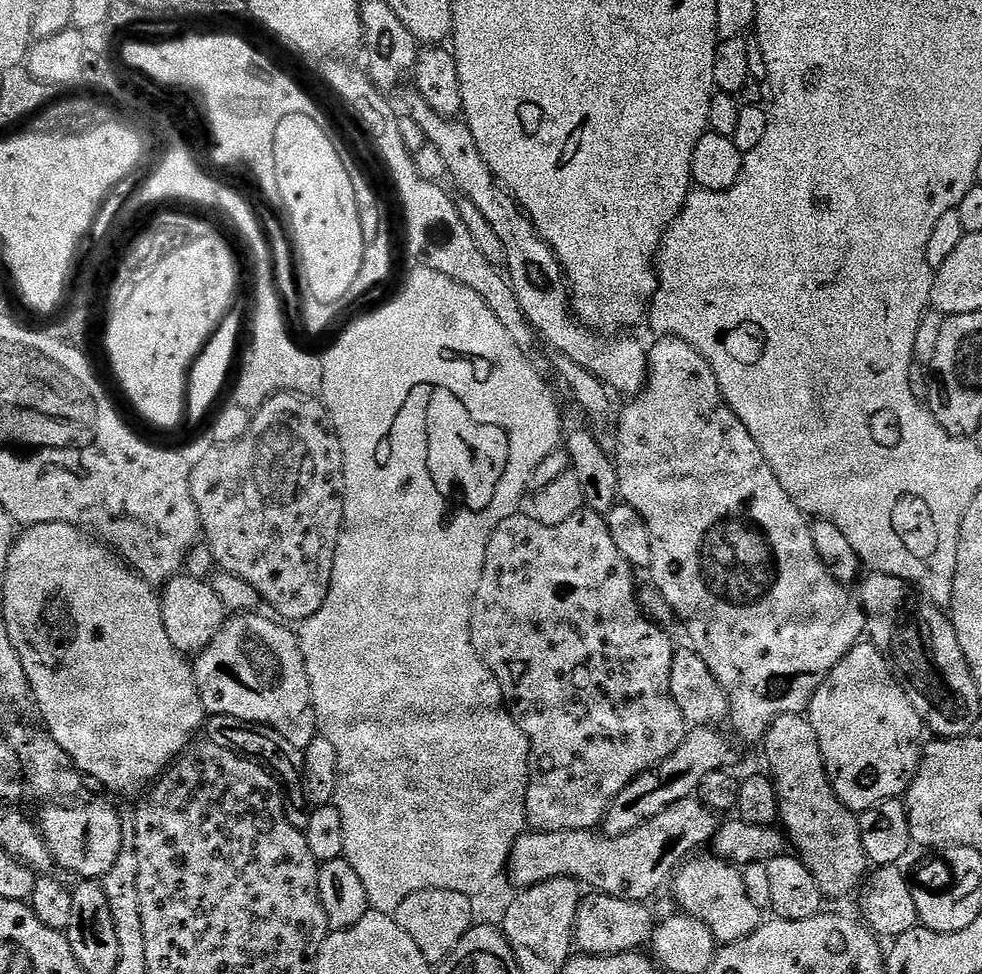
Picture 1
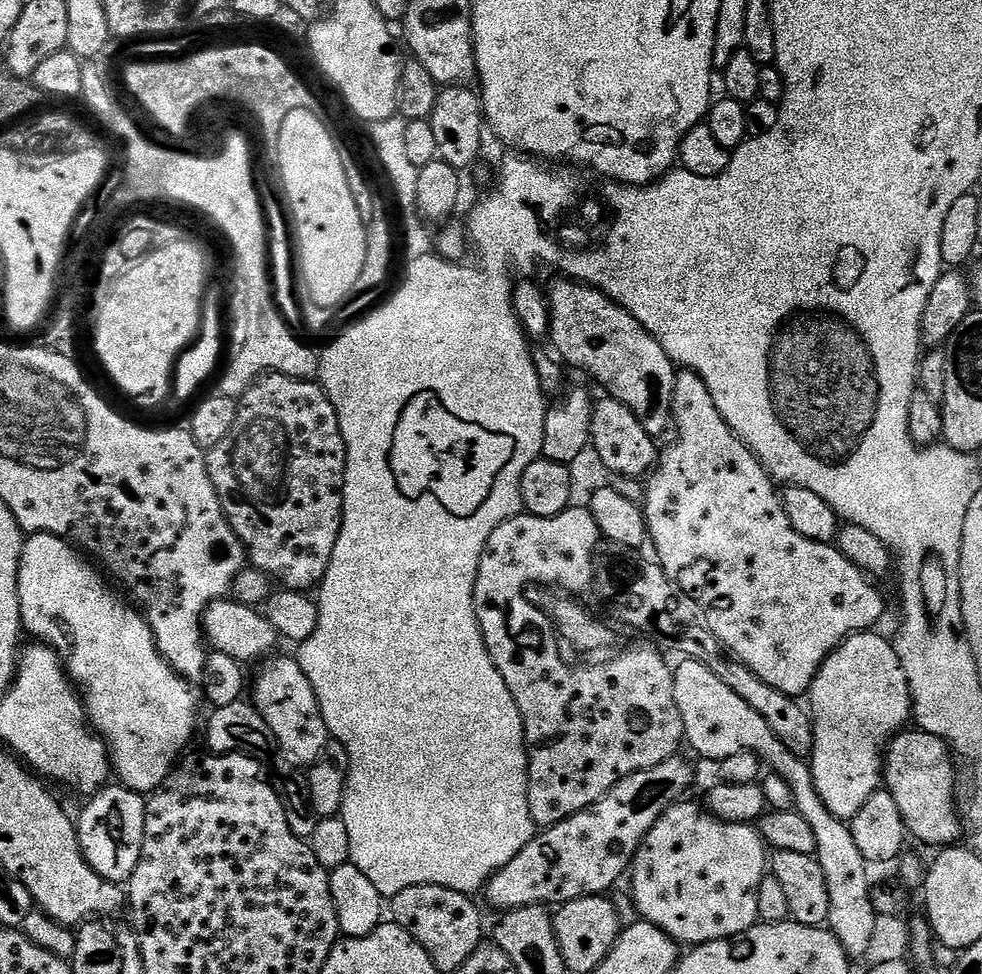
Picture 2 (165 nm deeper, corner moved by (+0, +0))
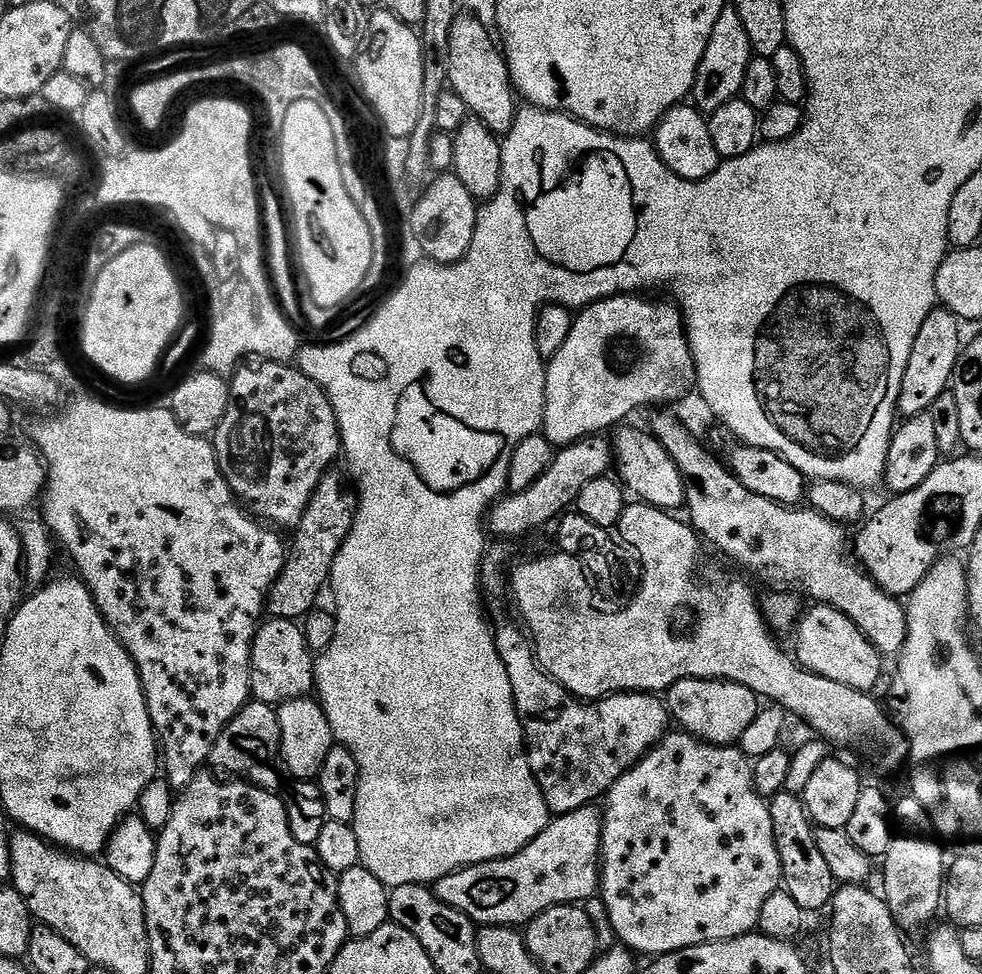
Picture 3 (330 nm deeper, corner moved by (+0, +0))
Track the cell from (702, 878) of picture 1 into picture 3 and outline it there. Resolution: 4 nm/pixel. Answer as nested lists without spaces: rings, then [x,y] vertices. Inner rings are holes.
[[[672,730],[628,772],[614,781],[602,804],[602,875],[600,892],[617,941],[633,953],[645,952],[648,958],[659,958],[669,952],[693,948],[719,940],[733,940],[747,936],[760,923],[760,911],[770,894],[781,891],[784,874],[774,838],[774,822],[770,818],[769,801],[760,795],[754,779],[754,768],[746,753],[727,744],[707,744],[683,730]]]

